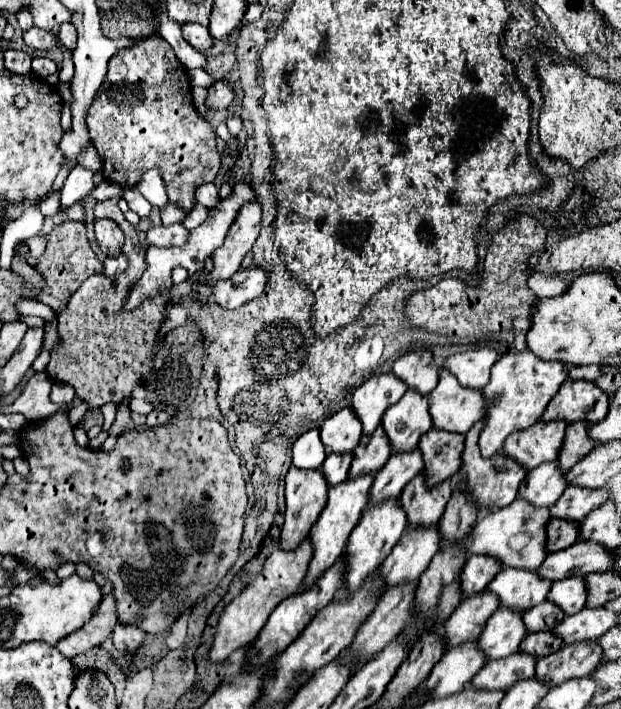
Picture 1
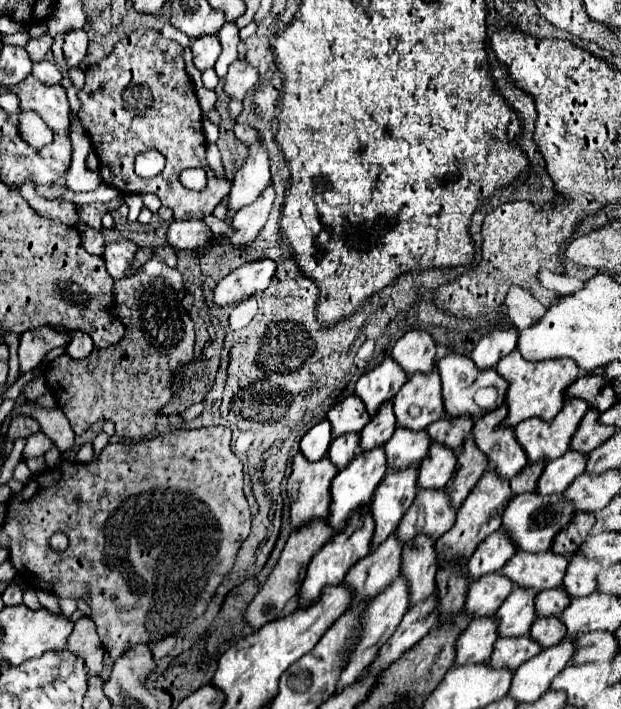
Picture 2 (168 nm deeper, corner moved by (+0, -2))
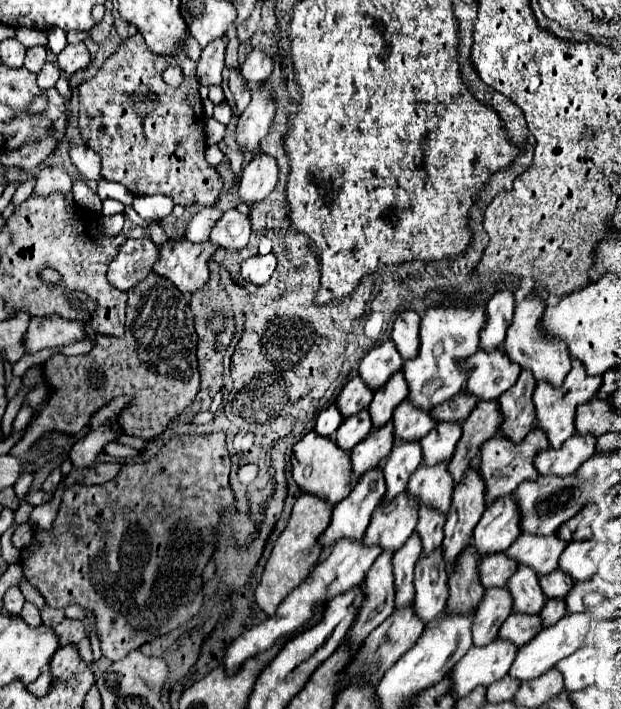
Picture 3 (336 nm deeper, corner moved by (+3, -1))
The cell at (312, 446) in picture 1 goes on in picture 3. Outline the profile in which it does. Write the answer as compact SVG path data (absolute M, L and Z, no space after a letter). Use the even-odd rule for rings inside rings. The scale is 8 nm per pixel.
M333 403L325 411L321 411L317 425L315 425L315 431L323 437L331 437L333 431L337 431L337 427L341 425L341 421L343 421L343 415L341 415L339 407Z

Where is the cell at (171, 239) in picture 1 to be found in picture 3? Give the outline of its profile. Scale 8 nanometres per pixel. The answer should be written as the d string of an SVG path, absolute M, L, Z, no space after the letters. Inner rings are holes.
M205 207L201 209L187 225L187 233L185 237L201 243L201 241L209 241L209 233L213 229L213 225L223 217L223 211L219 211L217 207Z

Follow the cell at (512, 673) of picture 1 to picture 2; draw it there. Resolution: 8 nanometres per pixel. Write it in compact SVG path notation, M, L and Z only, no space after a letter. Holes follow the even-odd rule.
M520 636L518 640L500 640L498 638L494 644L494 654L492 654L488 666L516 670L524 660L538 656L540 650L542 650L542 646L532 642L530 636Z

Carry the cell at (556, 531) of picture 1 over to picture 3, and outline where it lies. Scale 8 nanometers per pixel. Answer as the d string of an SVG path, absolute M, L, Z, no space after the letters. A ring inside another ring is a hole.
M593 503L585 505L573 519L569 519L567 523L563 523L559 527L557 535L561 539L565 539L567 543L589 539L591 537L591 517L595 517L595 505Z

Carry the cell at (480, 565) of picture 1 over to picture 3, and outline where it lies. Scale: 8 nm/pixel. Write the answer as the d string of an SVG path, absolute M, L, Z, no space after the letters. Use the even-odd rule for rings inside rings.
M513 495L499 497L491 505L487 505L481 521L473 529L473 543L481 557L487 553L507 551L509 545L517 539L517 535L521 533L521 513L517 509L519 507Z

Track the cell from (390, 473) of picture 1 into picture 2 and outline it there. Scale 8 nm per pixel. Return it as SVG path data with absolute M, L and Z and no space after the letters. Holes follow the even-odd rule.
M396 428L388 444L384 444L388 470L406 470L420 466L420 462L428 454L428 448L430 444L424 432L404 432L404 428Z

